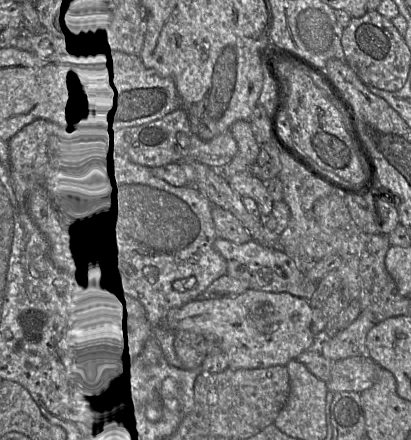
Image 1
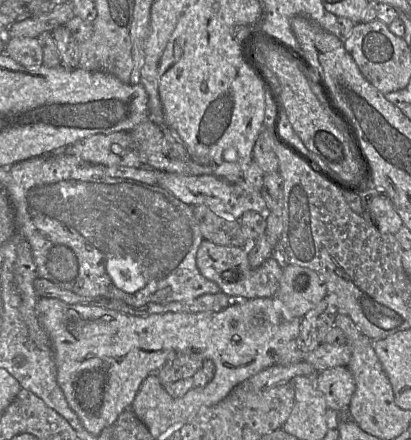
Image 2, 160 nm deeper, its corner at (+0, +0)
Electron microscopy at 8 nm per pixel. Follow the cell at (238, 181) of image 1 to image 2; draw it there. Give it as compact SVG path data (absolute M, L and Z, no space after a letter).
M160 171L157 185L169 191L185 204L205 205L224 219L239 220L247 211L258 212L265 218L268 215L269 210L261 192L246 183L244 179L230 183L214 175L182 175Z

